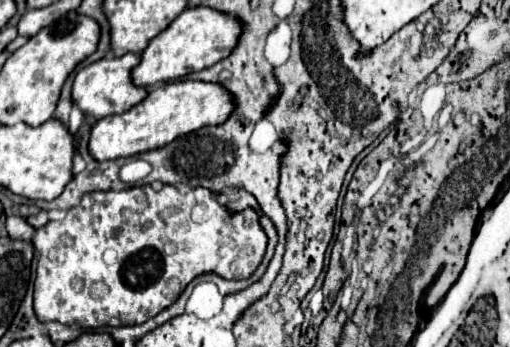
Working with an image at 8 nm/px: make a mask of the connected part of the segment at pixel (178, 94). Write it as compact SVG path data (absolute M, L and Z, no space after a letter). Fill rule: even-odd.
M198 80L168 82L162 88L148 90L146 98L130 110L100 118L90 130L88 152L94 160L104 162L162 148L178 136L190 134L204 126L222 124L222 120L226 120L232 110L234 104L230 104L230 92L226 92L226 88L218 88L218 84Z

